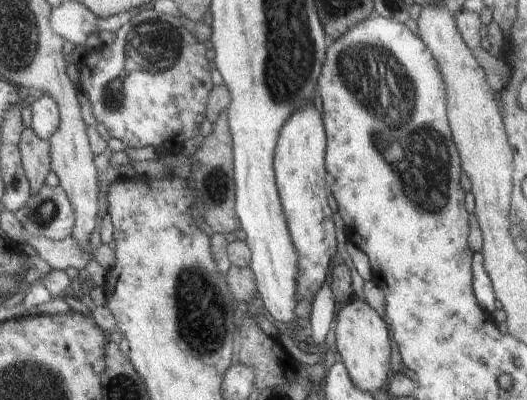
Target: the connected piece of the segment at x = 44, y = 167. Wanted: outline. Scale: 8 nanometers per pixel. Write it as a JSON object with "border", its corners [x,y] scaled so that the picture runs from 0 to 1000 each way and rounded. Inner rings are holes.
{"border":[[[46,320],[34,358],[42,415],[57,458],[59,488],[66,488],[74,473],[82,473],[89,438],[99,428],[97,418],[97,360],[95,350],[74,348],[63,320]]]}

